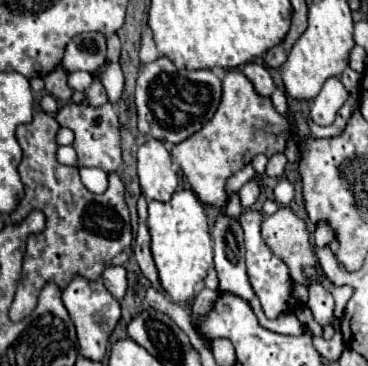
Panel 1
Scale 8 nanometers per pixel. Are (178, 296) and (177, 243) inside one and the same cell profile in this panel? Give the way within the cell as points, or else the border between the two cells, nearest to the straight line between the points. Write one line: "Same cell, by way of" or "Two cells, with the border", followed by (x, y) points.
Same cell, by way of (185, 266)

